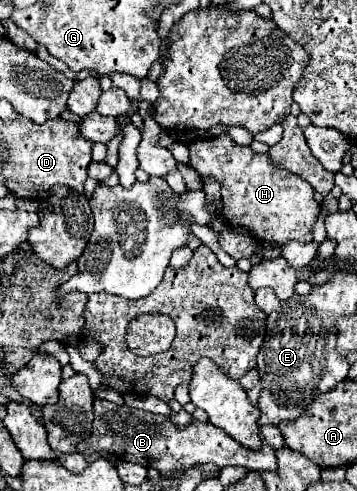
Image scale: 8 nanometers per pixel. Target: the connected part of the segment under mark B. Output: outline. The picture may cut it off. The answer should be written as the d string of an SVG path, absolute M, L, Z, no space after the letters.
M95 397L93 409L95 409L95 419L93 419L91 435L87 437L87 441L79 443L79 449L83 455L107 451L107 453L113 453L119 461L139 463L143 467L157 469L161 475L183 471L197 463L215 463L219 467L241 465L249 471L277 473L277 451L267 441L263 441L259 451L253 451L239 445L223 429L211 423L193 421L185 429L177 429L169 417L153 415L143 409L131 409L127 405L115 405L99 397Z

